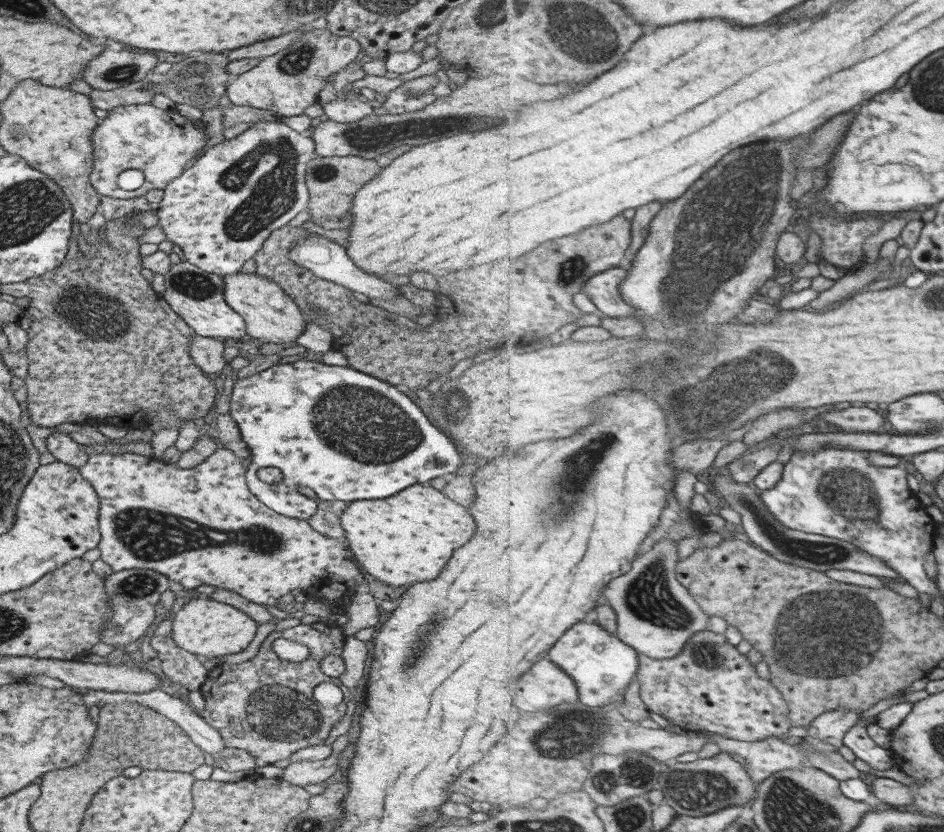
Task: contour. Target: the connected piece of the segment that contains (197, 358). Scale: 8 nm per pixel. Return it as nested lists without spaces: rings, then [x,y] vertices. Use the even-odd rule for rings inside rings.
[[[192,335],[189,340],[189,355],[193,358],[194,364],[207,373],[216,377],[221,374],[229,363],[223,357],[225,341],[207,336]]]

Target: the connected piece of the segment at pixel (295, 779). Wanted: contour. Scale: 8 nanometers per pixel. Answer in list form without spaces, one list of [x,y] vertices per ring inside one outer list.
[[[332,754],[325,759],[301,760],[290,763],[286,768],[283,768],[284,773],[281,778],[290,784],[304,787],[308,784],[324,782],[336,770],[338,770],[338,757]]]

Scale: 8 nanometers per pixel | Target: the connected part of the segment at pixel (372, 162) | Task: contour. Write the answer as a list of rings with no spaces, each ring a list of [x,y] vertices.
[[[359,156],[320,157],[308,161],[305,172],[305,183],[309,190],[308,212],[314,224],[328,232],[348,228],[351,222],[352,201],[355,192],[366,182],[372,180],[382,170],[375,159]]]

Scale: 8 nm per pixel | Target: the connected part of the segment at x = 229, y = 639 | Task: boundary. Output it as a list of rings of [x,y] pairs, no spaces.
[[[199,596],[177,607],[172,624],[174,642],[201,659],[214,659],[242,652],[256,636],[259,623],[234,606]]]

